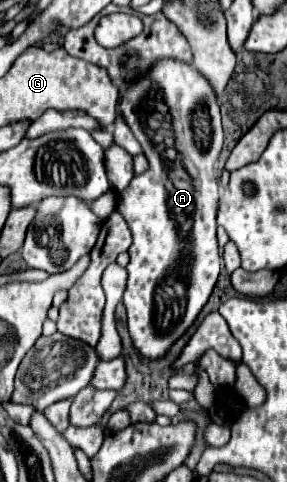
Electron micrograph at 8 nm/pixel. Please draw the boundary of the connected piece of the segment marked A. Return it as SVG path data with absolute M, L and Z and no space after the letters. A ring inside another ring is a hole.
M160 62L154 68L156 70L150 70L146 80L134 82L134 86L124 92L124 100L120 104L122 116L144 150L148 170L144 174L136 174L130 186L118 194L118 210L134 236L128 250L128 284L124 292L128 332L138 352L150 360L164 358L174 342L186 334L216 286L220 274L220 250L216 242L218 180L214 174L214 162L224 142L220 106L214 92L210 86L206 86L206 80L196 72L196 68L186 66L184 62ZM164 150L178 150L176 156L180 156L182 170L174 172L176 166L166 156L170 152Z

